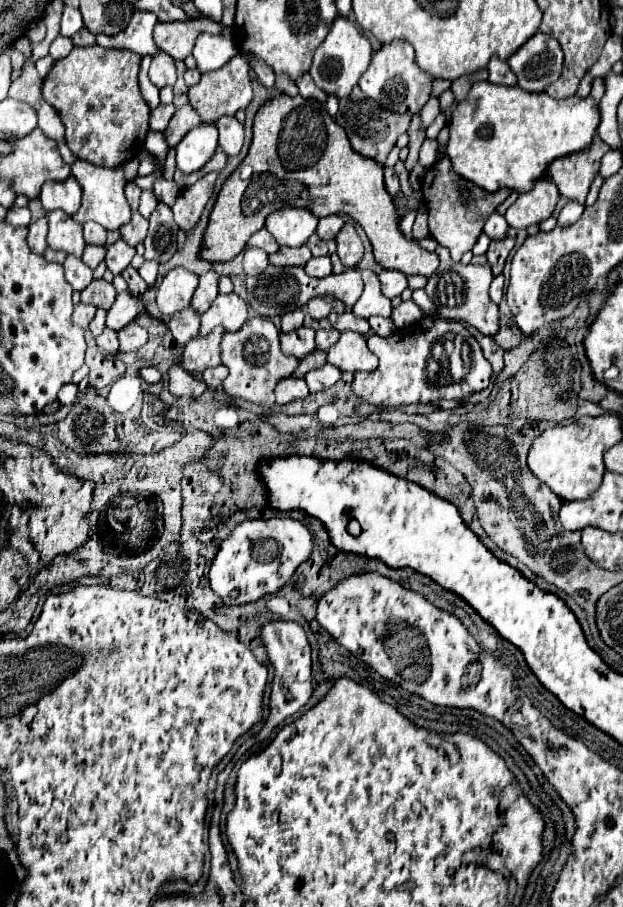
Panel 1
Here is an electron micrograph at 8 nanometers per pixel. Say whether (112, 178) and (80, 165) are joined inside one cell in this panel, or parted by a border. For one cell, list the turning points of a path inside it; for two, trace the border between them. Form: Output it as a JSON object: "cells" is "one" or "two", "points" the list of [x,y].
{"cells":"one","points":[[94,181]]}

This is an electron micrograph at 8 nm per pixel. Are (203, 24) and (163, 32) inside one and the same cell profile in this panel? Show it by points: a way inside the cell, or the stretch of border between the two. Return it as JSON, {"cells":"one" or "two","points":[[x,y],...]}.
{"cells":"one","points":[[184,34]]}

